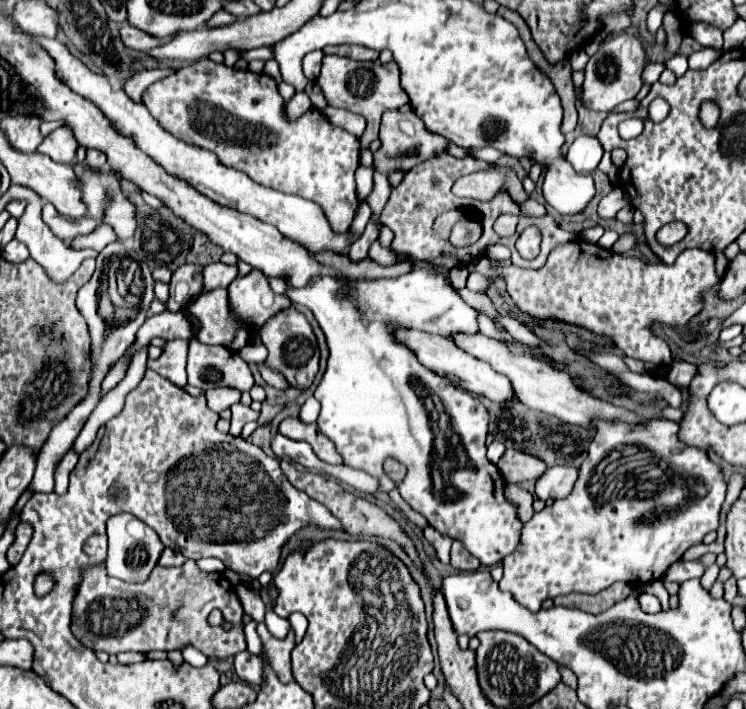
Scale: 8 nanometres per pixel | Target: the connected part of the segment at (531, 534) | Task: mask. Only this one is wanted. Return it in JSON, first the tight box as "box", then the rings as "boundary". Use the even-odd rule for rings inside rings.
{"box":[500,419,726,611],"boundary":[[[650,419],[648,423],[636,427],[598,421],[596,437],[590,443],[588,457],[580,467],[572,493],[534,513],[534,517],[526,523],[520,551],[514,551],[514,555],[508,555],[502,561],[504,577],[500,581],[500,589],[510,591],[516,601],[530,611],[540,611],[544,601],[572,591],[598,593],[616,581],[638,585],[650,583],[660,579],[686,549],[700,545],[706,533],[716,531],[718,513],[726,497],[726,481],[706,451],[682,445],[676,433],[678,425],[668,419]],[[602,477],[614,479],[614,493],[608,499],[602,499]],[[656,513],[662,513],[660,519],[654,519]],[[644,517],[652,519],[652,525],[642,523]]]}

